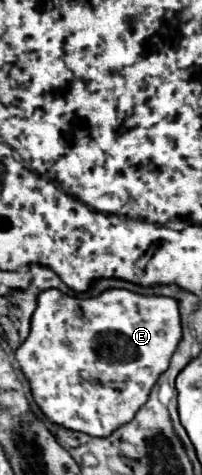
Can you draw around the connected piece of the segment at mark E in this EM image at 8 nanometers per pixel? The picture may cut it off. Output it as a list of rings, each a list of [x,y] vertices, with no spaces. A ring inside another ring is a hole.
[[[48,289],[48,291],[44,291],[44,293],[38,295],[38,307],[36,307],[36,311],[34,311],[34,315],[32,315],[30,335],[28,335],[28,339],[18,347],[16,359],[18,359],[18,363],[20,363],[20,369],[24,371],[24,375],[26,375],[28,381],[30,381],[34,401],[40,405],[40,409],[46,413],[46,417],[48,417],[50,421],[54,421],[56,425],[62,425],[62,427],[66,427],[66,429],[72,429],[72,431],[88,433],[88,435],[92,435],[92,437],[108,437],[108,435],[112,435],[118,427],[130,423],[130,421],[134,419],[134,415],[138,413],[138,409],[148,401],[150,391],[152,391],[152,387],[156,385],[158,377],[168,369],[170,359],[172,359],[172,353],[176,351],[176,347],[178,347],[178,343],[180,343],[180,337],[182,337],[180,311],[178,311],[178,301],[172,299],[172,297],[156,297],[156,295],[144,297],[144,295],[138,295],[138,293],[124,291],[124,289],[110,289],[110,291],[104,291],[104,293],[98,295],[98,297],[78,299],[78,297],[72,297],[72,295],[66,295],[66,293],[58,291],[58,289]]]

